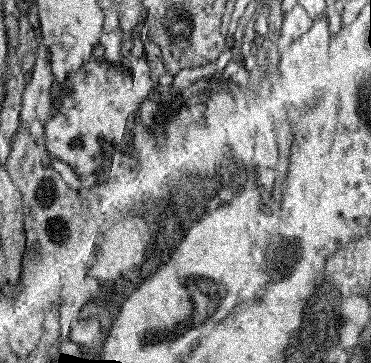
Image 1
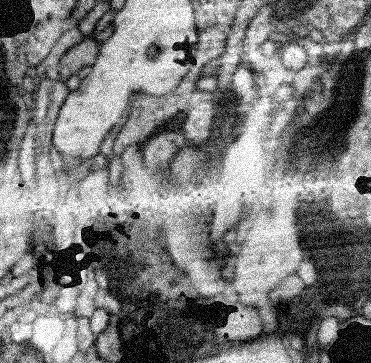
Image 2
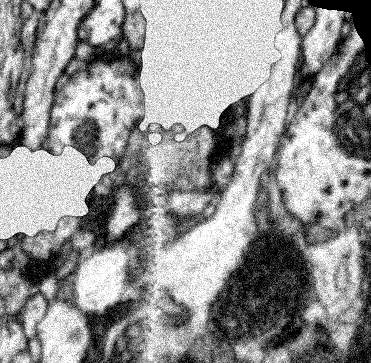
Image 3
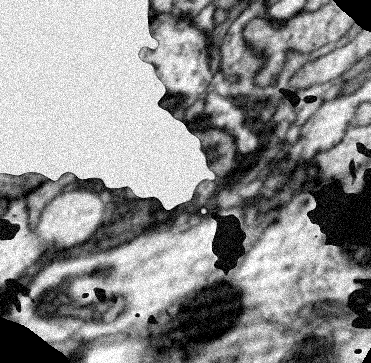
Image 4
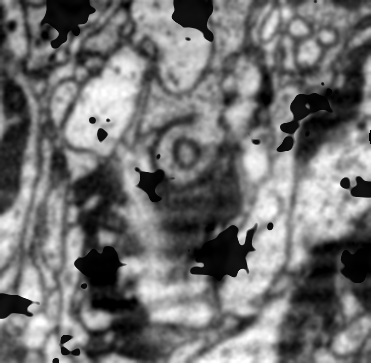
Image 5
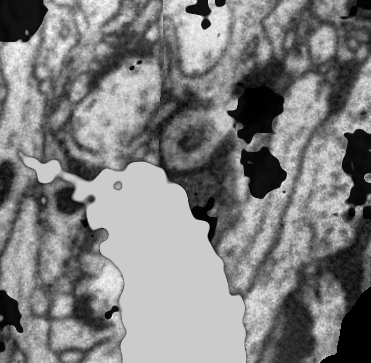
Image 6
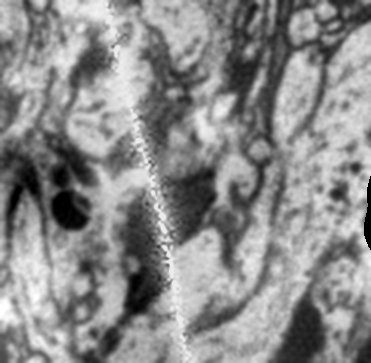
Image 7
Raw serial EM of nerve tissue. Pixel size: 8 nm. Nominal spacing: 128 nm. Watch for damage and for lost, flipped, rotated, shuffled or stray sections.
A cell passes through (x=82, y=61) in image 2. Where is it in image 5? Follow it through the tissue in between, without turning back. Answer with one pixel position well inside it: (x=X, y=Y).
(x=103, y=43)

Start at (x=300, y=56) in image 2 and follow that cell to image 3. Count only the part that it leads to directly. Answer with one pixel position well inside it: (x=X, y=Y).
(x=305, y=20)

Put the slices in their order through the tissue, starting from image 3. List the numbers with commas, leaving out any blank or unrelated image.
3, 4, 1, 7, 6, 5, 2

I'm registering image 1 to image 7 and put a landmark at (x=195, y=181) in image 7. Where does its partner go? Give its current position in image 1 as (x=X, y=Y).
(x=205, y=165)

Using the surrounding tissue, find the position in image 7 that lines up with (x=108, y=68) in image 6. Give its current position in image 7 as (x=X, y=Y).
(x=96, y=70)

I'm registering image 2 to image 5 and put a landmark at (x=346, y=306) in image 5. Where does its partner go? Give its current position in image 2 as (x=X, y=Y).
(x=356, y=306)

